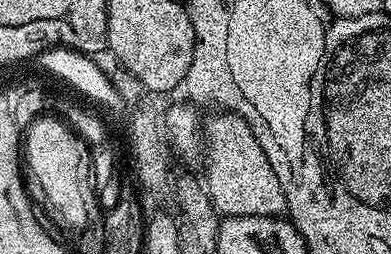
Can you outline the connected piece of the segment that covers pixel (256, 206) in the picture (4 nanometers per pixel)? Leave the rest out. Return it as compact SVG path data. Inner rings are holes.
M222 110L214 115L216 116L210 121L207 119L204 124L204 188L209 193L212 204L223 217L281 217L287 211L284 190L276 175L275 165L270 165L272 156L262 149L262 144L258 141L259 133L246 116L237 111Z

